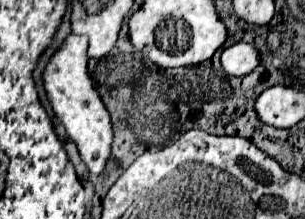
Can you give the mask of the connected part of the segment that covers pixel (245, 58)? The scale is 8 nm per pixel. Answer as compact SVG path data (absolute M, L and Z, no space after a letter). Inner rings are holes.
M239 42L239 44L225 48L223 56L221 56L223 70L229 76L245 76L245 74L253 72L259 66L259 62L261 62L259 50L247 42Z

